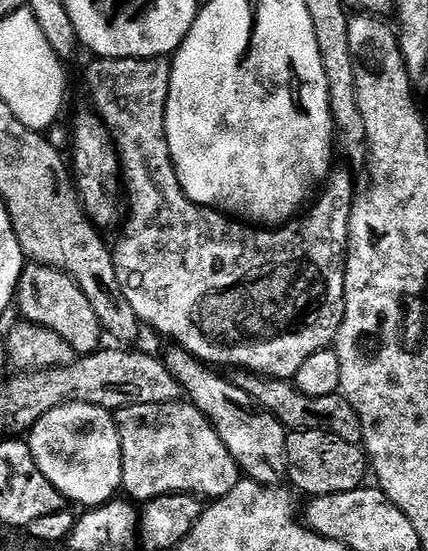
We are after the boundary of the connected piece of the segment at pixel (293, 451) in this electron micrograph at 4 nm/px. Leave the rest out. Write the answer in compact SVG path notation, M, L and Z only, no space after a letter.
M319 426L289 431L284 442L284 458L288 468L287 483L297 493L305 492L308 498L337 496L339 492L349 492L365 483L366 453L363 447L342 442L342 438Z

